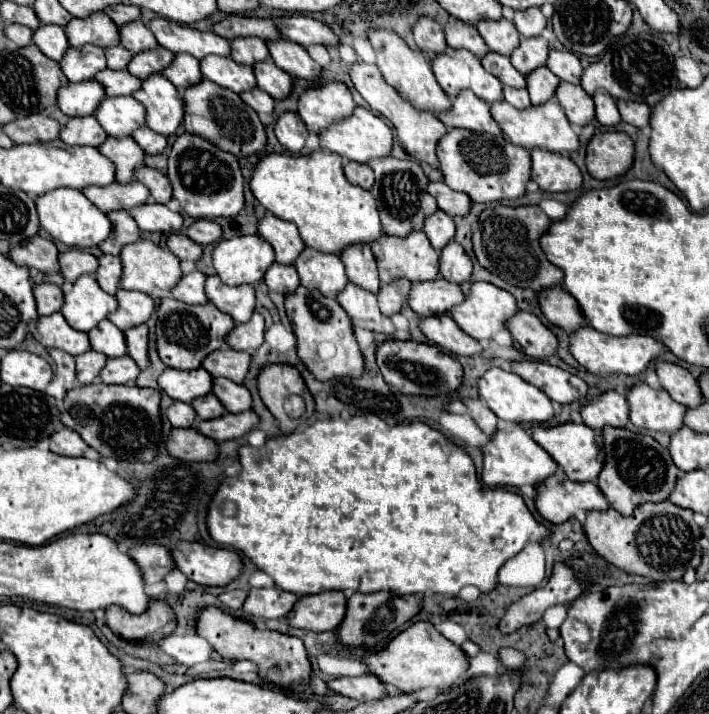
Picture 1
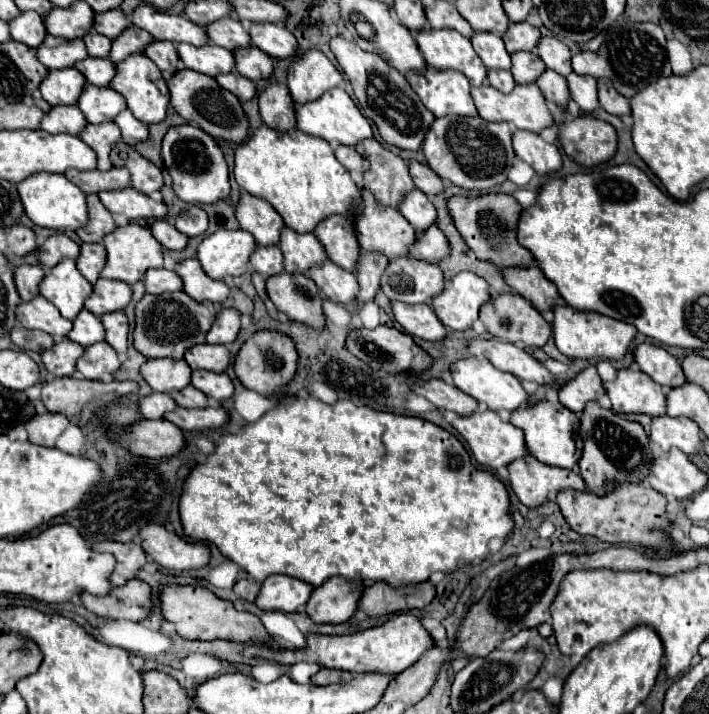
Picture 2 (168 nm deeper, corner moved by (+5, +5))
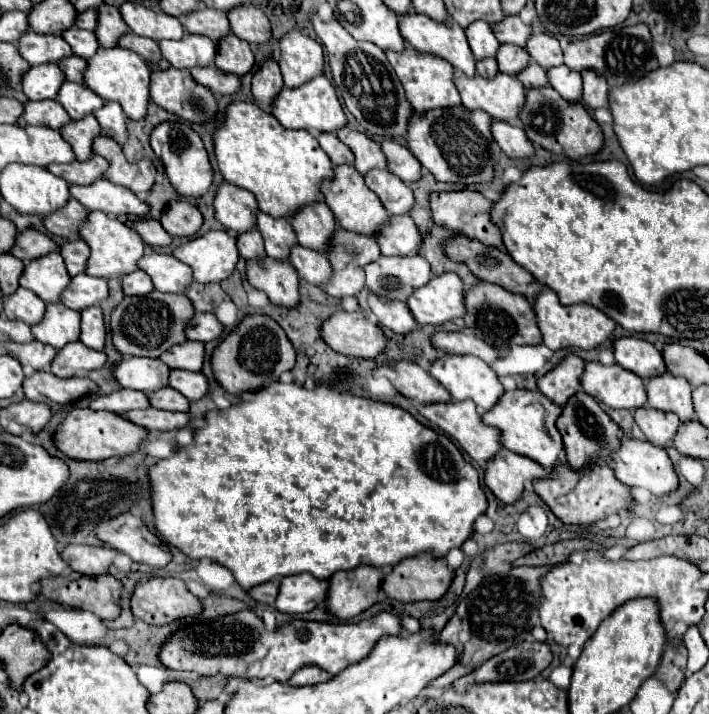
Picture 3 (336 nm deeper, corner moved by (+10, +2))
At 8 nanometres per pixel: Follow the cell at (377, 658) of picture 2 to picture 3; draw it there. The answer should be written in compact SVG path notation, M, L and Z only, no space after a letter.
M242 609L238 613L222 615L216 619L192 619L192 623L180 627L162 643L158 659L164 667L176 671L194 671L202 677L222 673L224 677L240 675L240 679L272 677L275 681L287 683L292 673L304 665L318 665L330 675L338 675L350 663L358 663L360 659L364 659L382 635L400 633L400 619L390 613L378 613L376 617L364 619L360 623L324 623L292 619L282 627L268 631L264 621L252 609Z

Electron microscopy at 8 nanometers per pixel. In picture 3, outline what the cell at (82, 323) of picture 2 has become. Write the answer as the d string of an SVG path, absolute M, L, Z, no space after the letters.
M46 303L46 315L40 323L32 325L32 335L36 341L48 343L56 349L80 335L80 313L64 307L64 303Z

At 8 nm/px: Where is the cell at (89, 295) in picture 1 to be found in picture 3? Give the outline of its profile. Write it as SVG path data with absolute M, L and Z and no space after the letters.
M52 251L40 259L26 263L20 277L20 287L34 291L46 303L58 303L60 293L68 287L70 275L66 271L64 259L58 251Z

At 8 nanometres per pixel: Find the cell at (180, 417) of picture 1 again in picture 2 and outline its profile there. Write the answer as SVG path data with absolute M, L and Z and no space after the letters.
M153 392L147 398L143 398L139 402L139 410L145 418L149 420L159 420L165 416L165 412L173 412L175 408L175 400L169 394L161 394L161 392Z

